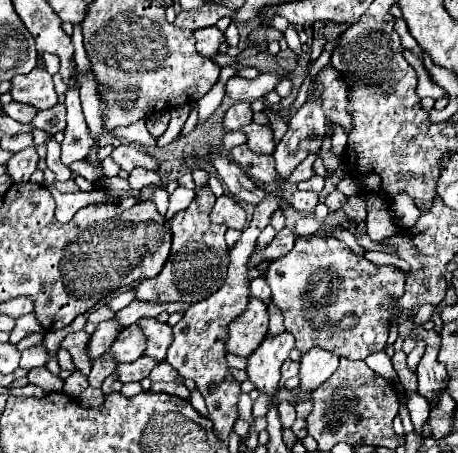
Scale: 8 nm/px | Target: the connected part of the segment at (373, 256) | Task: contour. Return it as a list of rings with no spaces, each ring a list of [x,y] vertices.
[[[365,250],[364,257],[378,266],[393,265],[406,272],[410,271],[410,266],[395,254]]]

